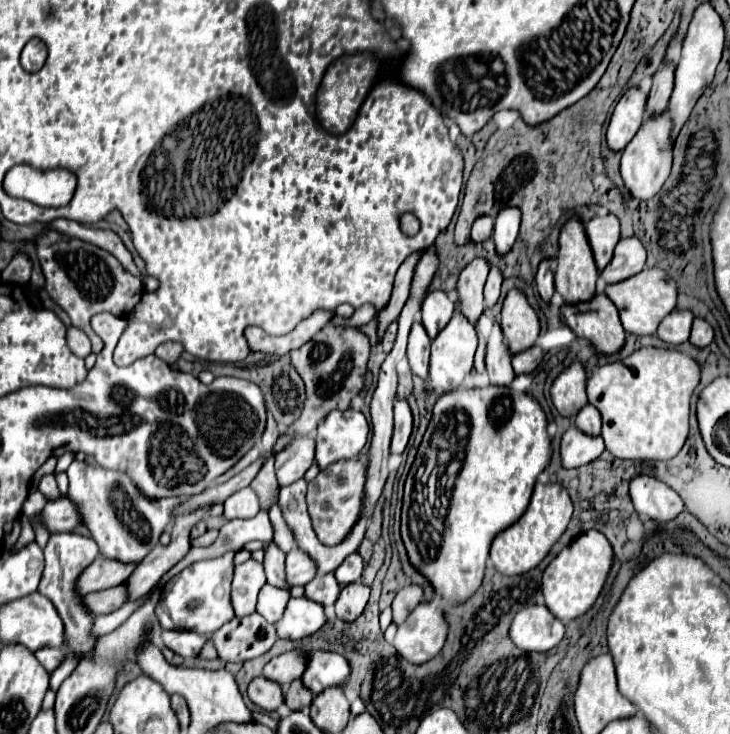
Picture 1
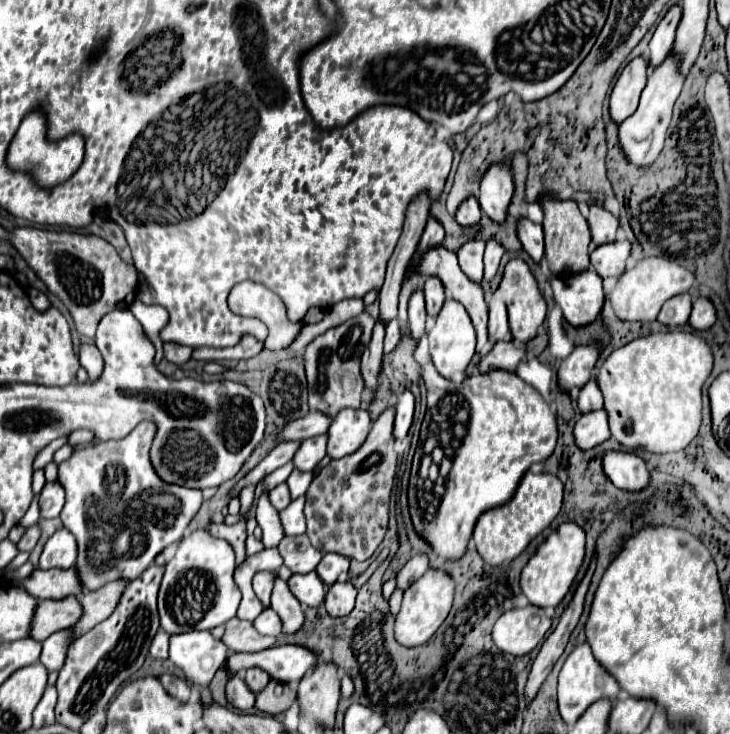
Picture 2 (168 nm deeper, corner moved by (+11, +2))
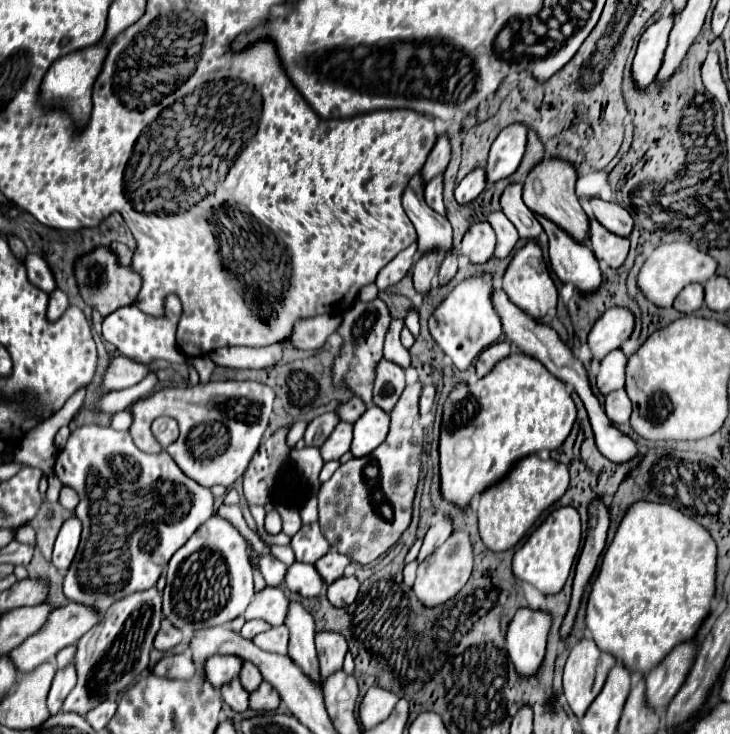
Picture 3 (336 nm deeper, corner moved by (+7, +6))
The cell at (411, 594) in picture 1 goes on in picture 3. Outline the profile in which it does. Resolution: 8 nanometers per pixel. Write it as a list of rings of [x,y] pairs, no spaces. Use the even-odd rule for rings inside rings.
[[[448,515],[438,517],[424,537],[424,545],[420,549],[418,561],[424,561],[436,549],[436,545],[442,545],[450,537],[450,533],[452,533],[452,519]]]

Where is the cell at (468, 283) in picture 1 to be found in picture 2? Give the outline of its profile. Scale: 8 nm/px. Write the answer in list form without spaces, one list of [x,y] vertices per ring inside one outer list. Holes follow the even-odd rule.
[[[468,241],[458,251],[458,263],[464,275],[472,279],[472,283],[482,281],[482,255],[484,255],[484,243],[482,241]]]

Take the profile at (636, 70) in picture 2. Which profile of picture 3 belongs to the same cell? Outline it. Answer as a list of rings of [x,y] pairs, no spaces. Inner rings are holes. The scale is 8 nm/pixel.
[[[676,13],[658,17],[652,25],[646,27],[646,31],[640,37],[638,51],[632,63],[632,77],[638,87],[646,87],[654,81],[656,71],[664,57],[664,47],[668,45],[670,29],[674,27]]]

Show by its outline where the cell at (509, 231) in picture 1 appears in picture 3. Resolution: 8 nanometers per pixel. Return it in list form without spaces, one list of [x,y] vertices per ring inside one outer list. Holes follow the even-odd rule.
[[[512,123],[492,143],[488,165],[486,165],[486,175],[488,181],[498,181],[516,171],[516,167],[522,161],[526,141],[528,141],[528,127],[522,123]]]

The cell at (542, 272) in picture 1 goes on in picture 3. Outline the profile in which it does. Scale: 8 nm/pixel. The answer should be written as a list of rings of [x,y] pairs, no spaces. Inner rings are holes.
[[[512,183],[502,191],[500,207],[502,207],[504,215],[514,223],[520,237],[536,239],[542,233],[542,225],[538,223],[538,219],[532,215],[532,211],[522,201],[522,185],[520,183]]]

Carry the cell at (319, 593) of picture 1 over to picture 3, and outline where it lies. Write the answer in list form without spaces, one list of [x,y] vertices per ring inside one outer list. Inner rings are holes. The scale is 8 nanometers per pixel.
[[[308,563],[290,565],[284,581],[290,591],[300,593],[302,597],[316,597],[322,589],[322,577],[314,569],[314,565]]]

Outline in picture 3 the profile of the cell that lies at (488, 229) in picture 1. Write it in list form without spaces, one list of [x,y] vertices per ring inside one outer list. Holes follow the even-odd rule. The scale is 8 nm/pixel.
[[[476,169],[476,171],[468,173],[456,187],[456,193],[454,193],[456,201],[468,203],[468,201],[476,199],[482,193],[484,185],[486,185],[486,171],[484,169]]]

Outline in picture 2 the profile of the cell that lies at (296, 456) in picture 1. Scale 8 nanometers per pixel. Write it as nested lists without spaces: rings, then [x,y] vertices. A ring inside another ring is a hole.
[[[318,435],[316,439],[304,439],[292,457],[294,469],[298,471],[312,471],[316,463],[326,455],[326,435]]]

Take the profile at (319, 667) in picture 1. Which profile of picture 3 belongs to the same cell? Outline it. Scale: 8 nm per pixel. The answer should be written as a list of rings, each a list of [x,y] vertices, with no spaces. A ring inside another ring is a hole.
[[[212,655],[208,663],[204,663],[204,679],[214,687],[222,687],[224,683],[238,677],[242,667],[242,659],[236,655]]]

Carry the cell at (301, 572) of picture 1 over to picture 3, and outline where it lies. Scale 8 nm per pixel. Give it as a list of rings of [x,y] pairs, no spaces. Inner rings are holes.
[[[310,523],[310,525],[304,525],[292,537],[292,549],[296,553],[296,561],[316,563],[320,557],[324,557],[330,551],[330,543],[324,539],[320,525]]]

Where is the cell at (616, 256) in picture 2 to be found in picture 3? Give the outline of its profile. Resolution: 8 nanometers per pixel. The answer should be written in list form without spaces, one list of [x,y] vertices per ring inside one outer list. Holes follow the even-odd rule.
[[[596,219],[590,221],[590,243],[596,259],[614,269],[624,263],[628,255],[628,245],[630,245],[626,237],[608,235],[608,231],[604,231],[604,227],[596,223]]]

